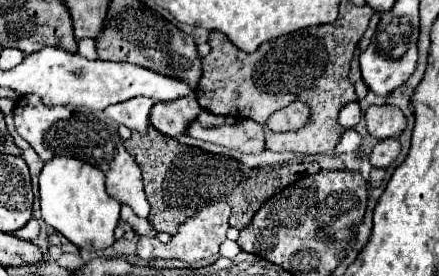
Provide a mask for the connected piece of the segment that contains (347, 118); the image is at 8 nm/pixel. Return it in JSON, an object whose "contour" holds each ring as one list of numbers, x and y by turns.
{"contour":[[349,103,341,109,339,113,339,123,345,127,345,129,351,129,351,127,357,127,361,119,361,111,359,111,359,105,357,103]]}

